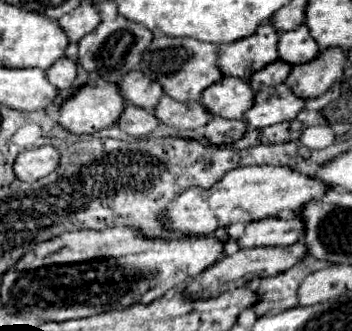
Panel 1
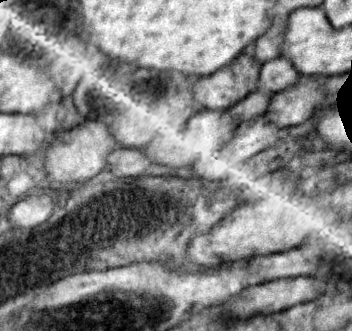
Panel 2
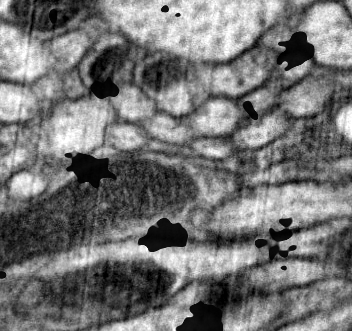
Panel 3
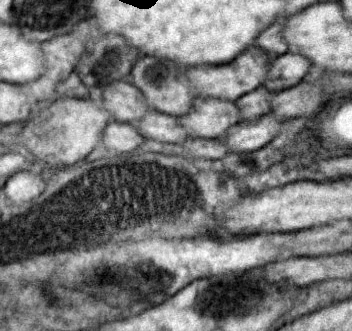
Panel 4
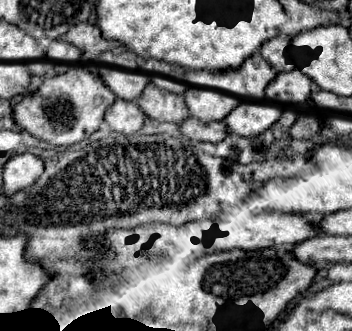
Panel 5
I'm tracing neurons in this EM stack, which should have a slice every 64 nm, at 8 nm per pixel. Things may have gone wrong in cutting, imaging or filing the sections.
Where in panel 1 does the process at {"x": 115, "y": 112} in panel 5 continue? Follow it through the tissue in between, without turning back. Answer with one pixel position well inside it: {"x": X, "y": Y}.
{"x": 135, "y": 120}

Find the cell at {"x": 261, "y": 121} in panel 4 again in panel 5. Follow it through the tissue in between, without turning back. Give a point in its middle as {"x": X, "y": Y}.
{"x": 248, "y": 119}

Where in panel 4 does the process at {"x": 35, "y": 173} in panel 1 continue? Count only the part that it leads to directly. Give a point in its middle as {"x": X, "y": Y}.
{"x": 21, "y": 187}

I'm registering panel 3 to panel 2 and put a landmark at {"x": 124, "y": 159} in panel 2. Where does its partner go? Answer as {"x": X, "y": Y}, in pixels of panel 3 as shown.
{"x": 127, "y": 133}

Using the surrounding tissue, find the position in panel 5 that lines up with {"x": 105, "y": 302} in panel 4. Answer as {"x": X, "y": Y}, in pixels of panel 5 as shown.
{"x": 105, "y": 279}

